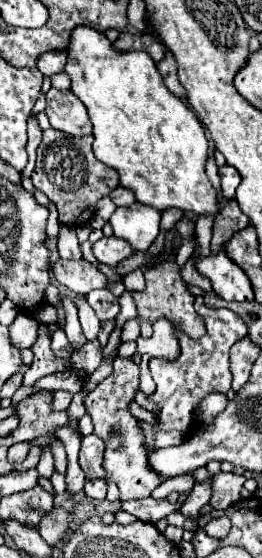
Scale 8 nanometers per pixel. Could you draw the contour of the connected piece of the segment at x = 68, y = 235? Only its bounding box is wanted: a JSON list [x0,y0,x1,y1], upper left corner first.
[58,226,82,260]

